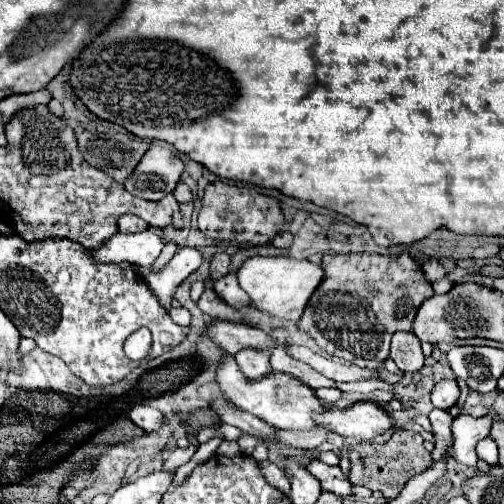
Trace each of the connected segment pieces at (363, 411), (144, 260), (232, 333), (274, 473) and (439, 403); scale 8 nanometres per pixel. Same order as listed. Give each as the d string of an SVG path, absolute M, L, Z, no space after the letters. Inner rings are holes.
M361 401L351 407L327 407L323 413L315 415L315 425L325 427L347 439L355 437L369 441L389 429L393 429L393 419L371 401Z
M145 229L135 235L117 233L115 237L107 239L107 243L103 243L103 247L89 249L89 251L97 263L123 263L123 261L127 261L127 263L149 267L159 257L161 249L163 249L161 239L153 231Z
M213 321L213 323L207 325L205 331L229 355L235 355L243 347L263 349L265 345L271 343L271 339L265 331L261 331L257 327L249 327L249 325L235 325L235 323L229 323L229 321Z
M259 461L259 469L261 469L261 475L267 479L269 485L277 487L283 493L289 493L289 479L283 473L283 469L273 465L271 461Z
M441 379L431 391L431 401L437 409L447 409L459 399L459 385L455 379Z

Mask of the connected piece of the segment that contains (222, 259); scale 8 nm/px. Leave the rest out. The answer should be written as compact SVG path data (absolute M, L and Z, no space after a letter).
M225 253L213 255L211 267L209 267L209 273L211 273L211 279L213 281L225 277L229 273L229 269L231 269L231 255L225 255Z

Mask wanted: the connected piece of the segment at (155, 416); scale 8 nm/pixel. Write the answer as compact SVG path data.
M135 405L129 413L131 421L141 427L145 433L151 433L151 431L157 431L161 425L163 425L163 413L155 407L149 407L149 405Z

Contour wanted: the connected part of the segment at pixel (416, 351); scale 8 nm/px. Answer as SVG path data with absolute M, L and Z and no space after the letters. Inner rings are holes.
M399 331L391 339L391 359L401 371L419 371L423 367L423 351L421 341L415 339L411 331Z

